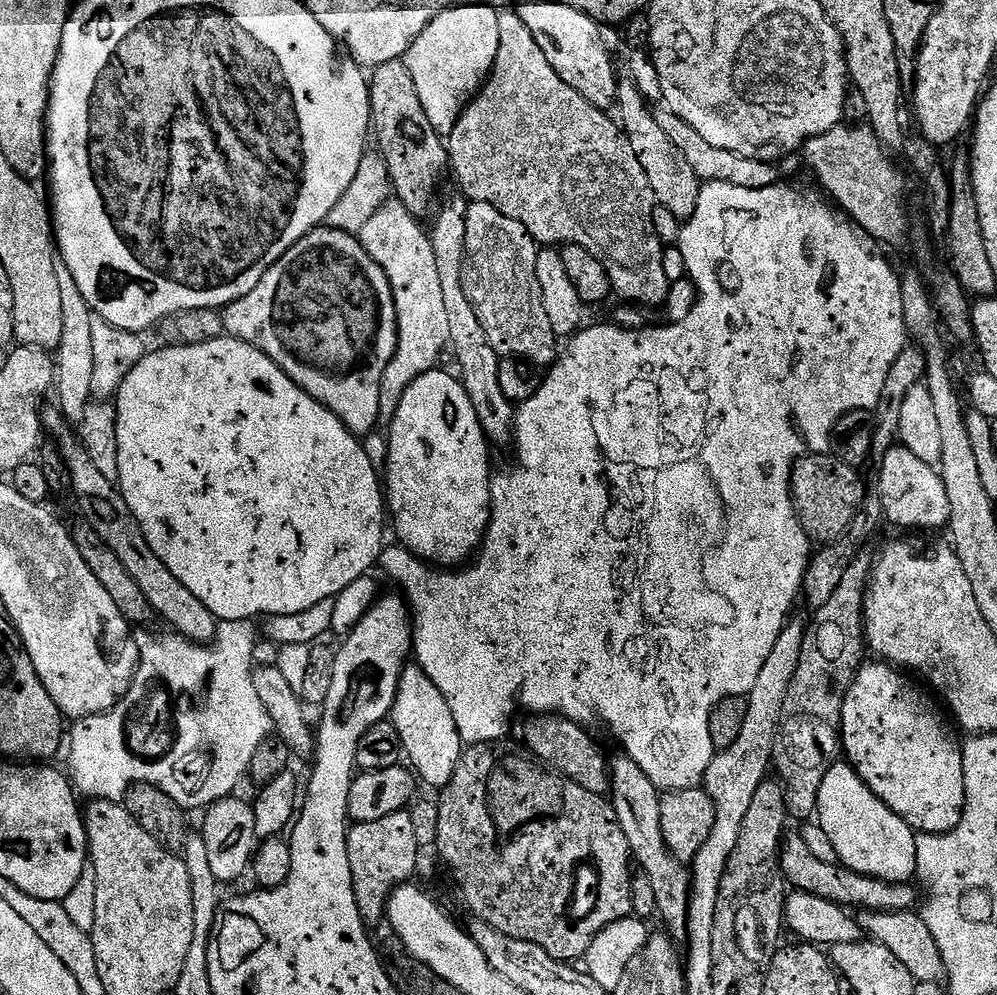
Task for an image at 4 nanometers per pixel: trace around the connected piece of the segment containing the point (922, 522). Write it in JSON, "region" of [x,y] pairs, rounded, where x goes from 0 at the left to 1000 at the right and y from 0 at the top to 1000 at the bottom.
{"region":[[[906,448],[894,450],[882,463],[883,510],[888,524],[903,531],[947,531],[953,521],[953,501],[949,501],[949,488],[942,473],[936,467],[925,464]]]}

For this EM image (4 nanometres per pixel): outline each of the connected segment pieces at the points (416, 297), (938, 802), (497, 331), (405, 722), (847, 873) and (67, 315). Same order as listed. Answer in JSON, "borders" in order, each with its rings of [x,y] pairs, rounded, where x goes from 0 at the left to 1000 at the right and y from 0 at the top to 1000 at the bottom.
{"borders":[[[[405,229],[401,237],[389,233],[372,250],[371,256],[378,262],[393,287],[397,305],[397,355],[383,376],[381,389],[381,420],[392,424],[401,403],[401,397],[423,376],[438,369],[437,361],[450,349],[451,326],[447,321],[447,304],[443,301],[443,283],[439,283],[439,267],[435,267],[433,242],[428,236]]],[[[890,665],[875,666],[879,667],[868,666],[864,670],[847,699],[843,727],[846,759],[869,786],[871,793],[920,837],[942,838],[957,834],[967,821],[967,758],[964,745],[955,741],[952,725],[943,721],[942,714],[910,683],[912,680],[906,674]]],[[[470,204],[467,215],[467,251],[465,252],[465,274],[463,287],[467,291],[467,299],[471,308],[475,308],[475,316],[479,316],[479,324],[483,324],[483,332],[487,332],[487,340],[491,348],[504,360],[517,360],[535,368],[553,368],[558,365],[560,357],[560,339],[552,328],[552,320],[548,320],[548,308],[544,304],[544,287],[540,287],[538,271],[538,254],[540,246],[534,236],[524,227],[524,223],[516,223],[516,219],[508,219],[495,207],[490,205]]],[[[418,667],[406,668],[404,677],[401,678],[391,726],[399,734],[406,761],[420,785],[422,782],[436,794],[444,794],[454,782],[465,747],[446,699]]],[[[798,834],[791,835],[782,845],[782,873],[786,875],[787,885],[795,893],[811,896],[851,915],[914,917],[921,909],[921,896],[918,891],[914,892],[916,890],[914,887],[898,888],[892,884],[866,880],[842,867],[820,866],[820,862],[816,862],[816,857],[808,851],[808,846],[804,846],[802,837]]],[[[54,256],[54,275],[58,280],[58,288],[61,290],[62,303],[62,339],[59,350],[55,351],[56,381],[54,383],[55,405],[60,415],[68,423],[69,427],[79,428],[86,416],[86,408],[93,405],[92,385],[94,384],[94,348],[91,342],[91,325],[94,315],[82,298],[70,269],[65,261]]]]}

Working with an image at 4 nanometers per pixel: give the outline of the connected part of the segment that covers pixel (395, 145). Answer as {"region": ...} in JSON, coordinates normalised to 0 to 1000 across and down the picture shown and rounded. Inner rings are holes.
{"region":[[[404,59],[372,69],[369,97],[373,108],[371,129],[375,141],[381,144],[379,152],[389,168],[392,192],[396,200],[398,197],[415,216],[421,217],[429,208],[434,208],[441,176],[450,168],[446,142],[431,127],[427,111],[423,111],[423,103],[419,103],[415,78],[411,78]]]}

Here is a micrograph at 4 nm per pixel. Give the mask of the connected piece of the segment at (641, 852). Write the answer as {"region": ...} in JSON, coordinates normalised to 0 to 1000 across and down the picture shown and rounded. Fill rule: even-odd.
{"region":[[[619,758],[613,761],[612,764],[612,807],[616,818],[620,822],[620,830],[624,830],[624,838],[628,838],[628,846],[630,847],[630,852],[634,855],[634,863],[648,878],[648,882],[652,882],[652,891],[656,893],[656,907],[658,908],[658,921],[660,925],[663,925],[670,934],[668,934],[669,940],[673,942],[675,946],[681,947],[685,946],[690,940],[690,904],[694,901],[694,884],[692,881],[692,876],[687,869],[683,868],[681,864],[678,864],[671,856],[666,843],[664,842],[664,812],[662,810],[662,801],[664,799],[663,793],[658,791],[656,786],[652,786],[652,782],[648,782],[648,778],[644,778],[644,772],[640,770],[638,766],[633,764],[631,760],[625,758]]]}

